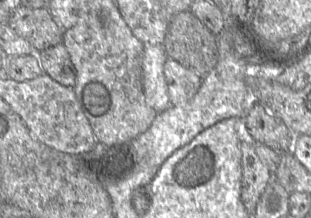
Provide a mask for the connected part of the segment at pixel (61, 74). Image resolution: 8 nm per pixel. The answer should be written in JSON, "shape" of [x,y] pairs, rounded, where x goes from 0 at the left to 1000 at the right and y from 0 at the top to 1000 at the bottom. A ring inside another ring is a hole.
{"shape":[[[203,193],[119,239],[119,257],[141,339],[209,399],[238,404],[244,321]]]}

